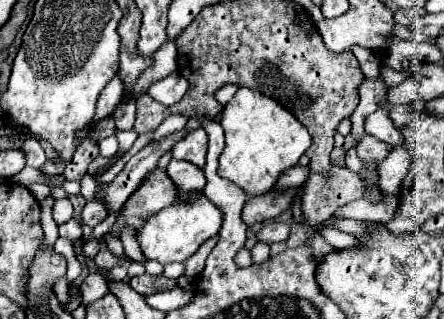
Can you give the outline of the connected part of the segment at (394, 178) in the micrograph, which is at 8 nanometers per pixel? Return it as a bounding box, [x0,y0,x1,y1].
[378,143,412,195]

